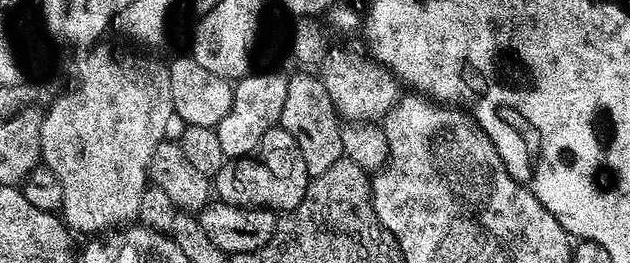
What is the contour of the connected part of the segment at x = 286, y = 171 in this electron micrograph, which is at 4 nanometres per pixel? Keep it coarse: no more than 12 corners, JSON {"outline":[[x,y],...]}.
{"outline":[[280,126],[212,177],[221,203],[300,206],[307,183],[296,138]]}

